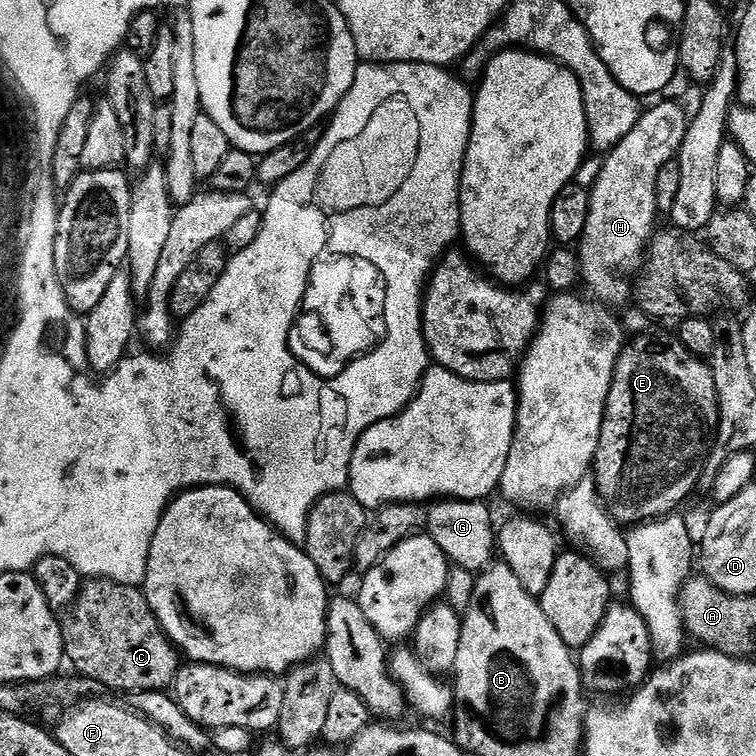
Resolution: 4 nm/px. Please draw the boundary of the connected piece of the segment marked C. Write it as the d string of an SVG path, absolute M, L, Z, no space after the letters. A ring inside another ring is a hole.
M99 578L89 579L81 587L76 601L67 609L66 615L62 620L64 655L67 663L72 663L83 679L97 680L101 689L109 688L112 692L128 692L127 694L159 692L175 681L176 672L182 667L181 653L162 630L158 618L154 618L150 602L146 602L143 591L137 585L119 584Z

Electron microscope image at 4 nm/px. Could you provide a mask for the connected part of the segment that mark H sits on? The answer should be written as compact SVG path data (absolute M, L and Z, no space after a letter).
M672 100L666 101L665 104L656 104L649 112L647 109L641 115L634 130L630 130L630 134L622 138L618 147L603 157L604 165L596 176L596 185L591 185L590 188L592 194L590 218L586 218L586 230L580 235L578 241L578 255L583 283L585 285L588 283L589 290L604 304L620 304L627 296L629 299L629 281L627 284L620 276L630 275L631 277L646 259L648 246L652 243L652 237L658 228L654 182L658 178L658 170L662 170L666 162L675 160L682 146L682 138L686 138L689 119L689 113L684 113L683 106L675 104Z

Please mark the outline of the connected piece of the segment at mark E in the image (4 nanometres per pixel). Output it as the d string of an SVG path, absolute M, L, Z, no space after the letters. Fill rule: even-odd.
M649 330L643 334L636 334L625 343L622 354L616 363L616 377L610 386L610 398L606 402L602 434L596 451L596 463L594 465L594 479L600 496L608 506L608 512L621 526L635 526L646 524L650 520L659 520L662 516L675 513L676 508L692 491L697 491L700 483L700 471L704 468L706 457L712 453L712 446L716 442L718 430L718 390L714 390L714 374L711 363L705 362L701 357L686 350L682 342L675 335L667 336L664 332Z

